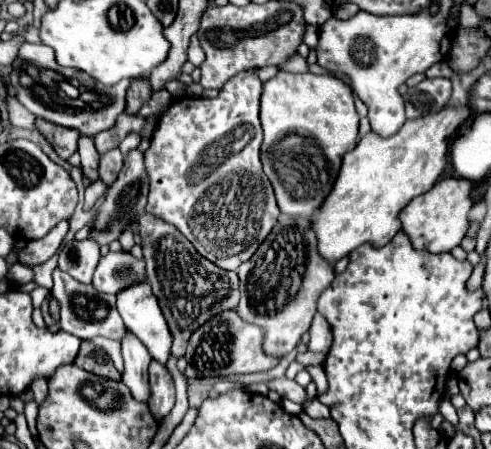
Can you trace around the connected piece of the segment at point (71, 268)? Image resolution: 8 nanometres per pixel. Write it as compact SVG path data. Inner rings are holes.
M73 240L69 244L63 244L59 250L59 268L83 284L91 284L97 262L99 244L95 244L93 240Z

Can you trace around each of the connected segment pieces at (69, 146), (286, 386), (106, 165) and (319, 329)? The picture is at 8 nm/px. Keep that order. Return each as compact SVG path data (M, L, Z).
M41 118L35 120L35 128L43 134L43 138L55 148L55 152L59 154L59 158L67 160L75 150L77 150L77 130L69 130L51 122L45 122Z
M279 378L279 380L271 380L269 382L269 388L271 390L277 390L281 394L281 398L289 398L297 404L305 404L309 398L307 398L307 392L303 386L299 386L295 380L287 380L287 378Z
M117 148L101 154L101 160L99 160L99 178L107 186L111 186L113 180L117 178L117 174L119 174L121 166L123 166L123 156L121 156L121 152Z
M317 312L315 318L313 318L313 324L311 324L311 340L307 344L309 352L321 352L321 354L327 354L331 344L333 344L333 334L331 334L331 326L329 322Z

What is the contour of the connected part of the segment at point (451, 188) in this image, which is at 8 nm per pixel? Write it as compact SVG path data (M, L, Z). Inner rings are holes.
M443 178L437 182L437 186L433 186L433 190L413 198L413 202L409 202L409 206L405 206L405 210L401 212L401 232L409 236L411 246L415 250L427 250L433 254L449 252L459 246L469 228L467 214L473 206L473 200L469 196L471 190L473 184L467 180Z

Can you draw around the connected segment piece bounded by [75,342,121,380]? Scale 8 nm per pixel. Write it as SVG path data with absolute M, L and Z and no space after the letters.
M81 342L79 354L77 354L77 362L79 368L93 372L97 376L103 378L111 378L111 380L121 380L121 372L115 368L113 360L99 348L95 348L91 342Z

